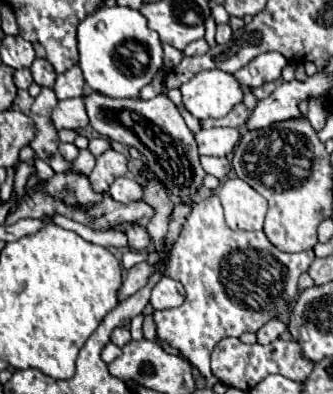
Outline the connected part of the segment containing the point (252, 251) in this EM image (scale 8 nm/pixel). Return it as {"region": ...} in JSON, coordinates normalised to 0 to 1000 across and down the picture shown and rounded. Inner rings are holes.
{"region":[[[646,492],[592,513],[586,528],[574,533],[574,548],[562,553],[562,569],[550,574],[538,609],[520,619],[514,665],[508,665],[508,701],[550,721],[556,766],[538,782],[459,792],[471,858],[502,878],[532,883],[550,909],[574,914],[574,924],[616,959],[628,959],[634,954],[628,904],[652,878],[652,868],[664,868],[682,853],[718,858],[730,843],[772,843],[802,812],[832,807],[844,792],[862,792],[898,746],[892,706],[910,690],[922,690],[940,655],[946,655],[940,635],[916,635],[892,645],[862,645],[832,635],[790,589],[694,584],[676,569],[670,528]]]}

